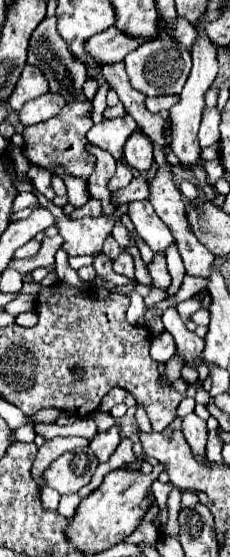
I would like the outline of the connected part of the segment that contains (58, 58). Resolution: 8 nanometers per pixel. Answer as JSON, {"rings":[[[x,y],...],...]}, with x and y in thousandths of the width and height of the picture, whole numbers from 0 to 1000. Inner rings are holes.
{"rings":[[[200,29],[148,54],[148,61],[130,65],[130,79],[122,79],[122,111],[130,118],[165,118],[183,126],[183,133],[200,136],[200,144],[217,147],[217,165],[261,169],[296,187],[322,180],[374,180],[357,154],[383,140],[374,133],[374,118],[357,111],[330,111],[322,101],[304,97],[287,75],[270,72],[270,65],[243,54],[243,29]]]}

